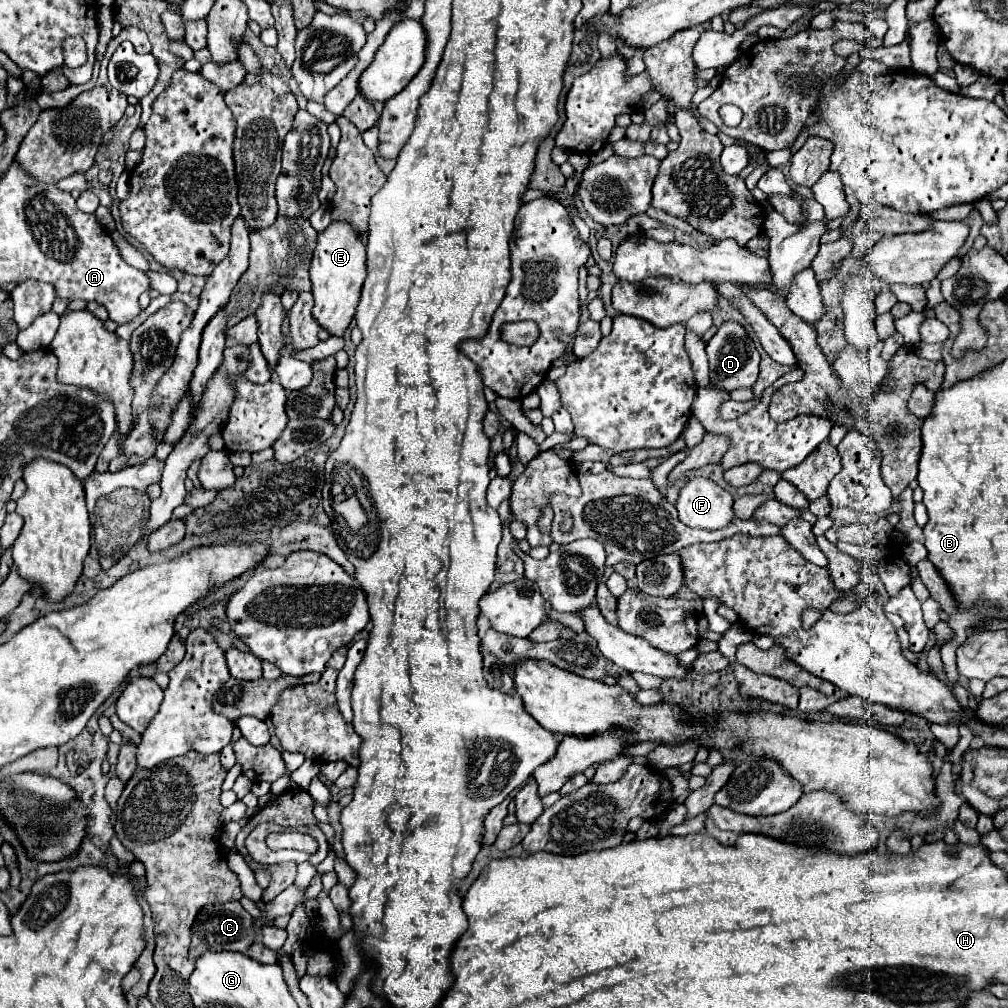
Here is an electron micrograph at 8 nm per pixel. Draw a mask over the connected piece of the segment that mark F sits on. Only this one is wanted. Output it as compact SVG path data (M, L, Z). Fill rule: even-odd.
M694 477L680 489L676 509L688 527L722 529L734 517L732 501L732 495L712 479Z

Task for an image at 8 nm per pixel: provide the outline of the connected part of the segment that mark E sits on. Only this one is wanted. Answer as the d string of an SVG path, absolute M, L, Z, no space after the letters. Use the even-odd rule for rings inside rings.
M330 223L322 233L318 233L318 245L310 265L312 295L316 301L312 307L312 317L332 337L344 337L360 301L360 291L366 277L366 245L358 239L358 235L354 235L354 229L348 223Z

